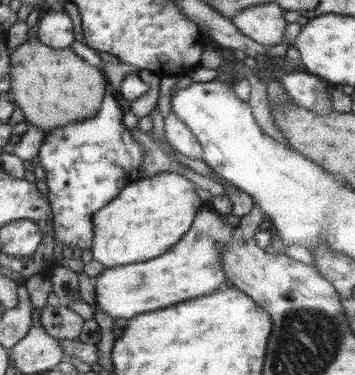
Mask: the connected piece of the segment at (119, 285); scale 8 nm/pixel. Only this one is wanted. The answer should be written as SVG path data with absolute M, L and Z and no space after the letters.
M212 208L200 210L192 229L185 233L181 242L177 242L177 246L173 246L173 250L169 250L169 254L161 254L161 258L152 258L145 262L106 267L99 276L93 277L95 301L114 320L129 320L180 302L220 293L221 286L225 284L225 270L221 266L220 252L232 240L233 232L235 226L231 226Z

